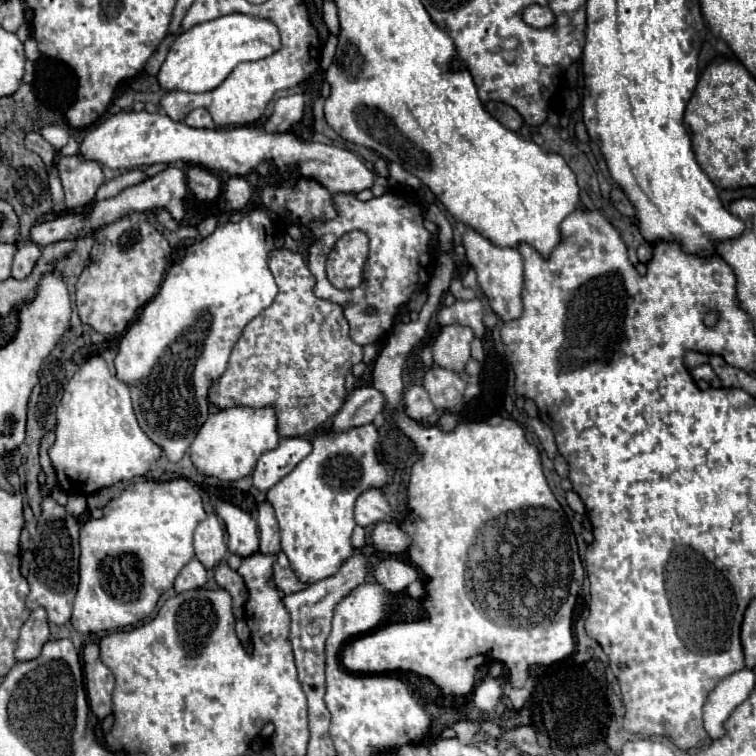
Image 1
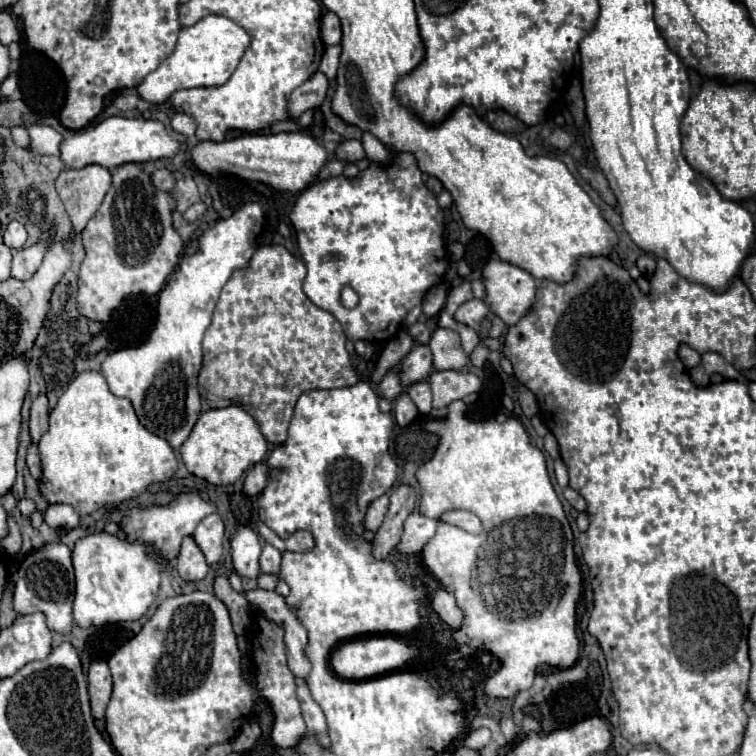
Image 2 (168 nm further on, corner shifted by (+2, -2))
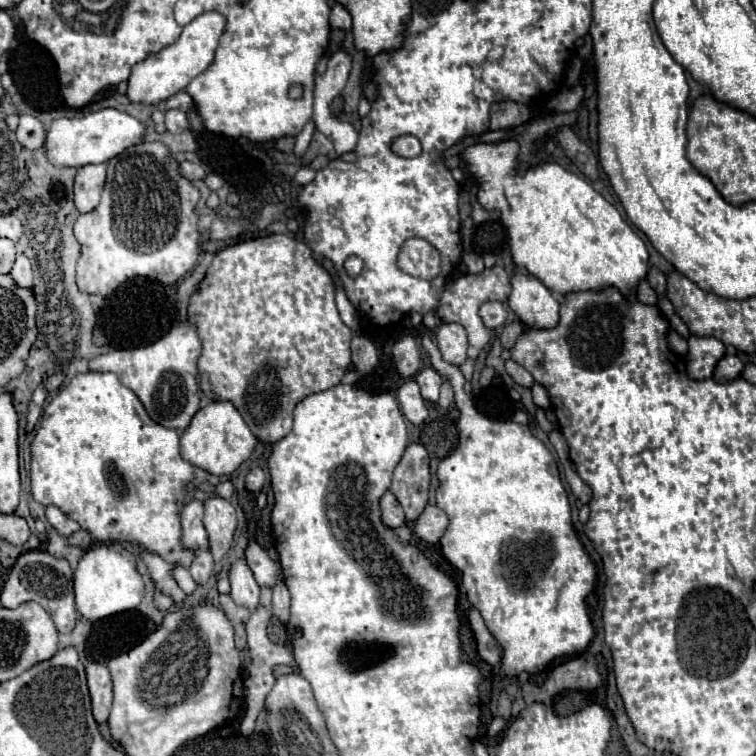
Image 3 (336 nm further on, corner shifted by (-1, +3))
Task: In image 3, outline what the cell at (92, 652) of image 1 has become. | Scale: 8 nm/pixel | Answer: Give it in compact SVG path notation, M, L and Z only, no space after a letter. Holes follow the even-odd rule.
M89 662L85 666L87 672L87 686L91 694L91 706L93 706L93 718L97 724L105 722L111 710L111 698L113 698L113 684L111 674L105 664Z

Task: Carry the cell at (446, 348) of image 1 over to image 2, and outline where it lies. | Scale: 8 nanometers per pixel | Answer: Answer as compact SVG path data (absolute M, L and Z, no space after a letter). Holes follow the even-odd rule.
M436 329L430 343L428 343L432 355L434 355L434 369L464 369L468 365L468 355L462 349L460 335L452 329Z

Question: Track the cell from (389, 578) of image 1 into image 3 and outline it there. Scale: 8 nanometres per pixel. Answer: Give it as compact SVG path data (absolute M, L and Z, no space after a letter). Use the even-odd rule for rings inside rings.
M471 610L467 614L469 622L471 622L471 628L475 632L475 638L477 638L477 650L479 650L479 656L485 660L491 666L499 664L501 661L501 650L497 646L497 642L493 640L493 636L490 634L479 612L477 610Z

